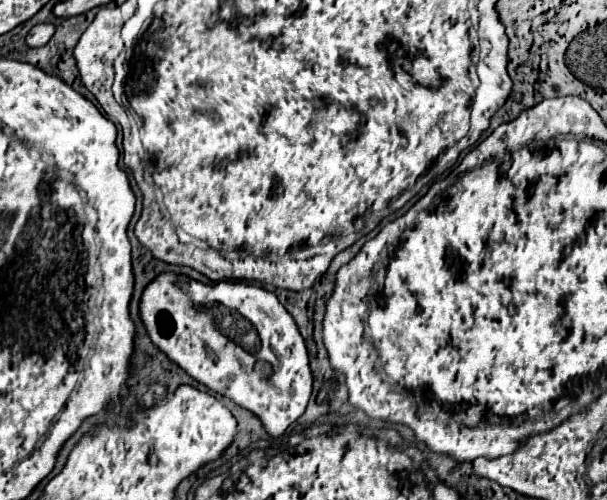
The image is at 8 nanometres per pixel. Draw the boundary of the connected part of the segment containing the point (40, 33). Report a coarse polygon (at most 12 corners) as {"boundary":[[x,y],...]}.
{"boundary":[[36,24],[26,46],[44,46],[54,34],[52,24]]}

